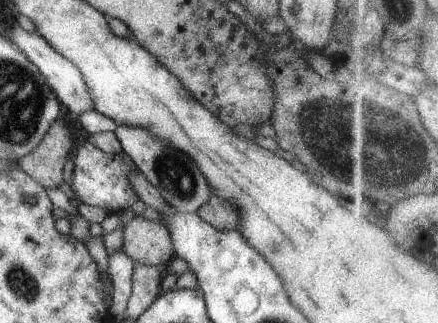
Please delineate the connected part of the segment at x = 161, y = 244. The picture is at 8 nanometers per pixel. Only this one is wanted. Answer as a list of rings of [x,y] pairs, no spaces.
[[[137,215],[133,221],[127,224],[123,231],[124,243],[121,250],[133,259],[134,263],[165,266],[175,258],[174,246],[171,240],[170,230],[165,222],[148,221]]]

